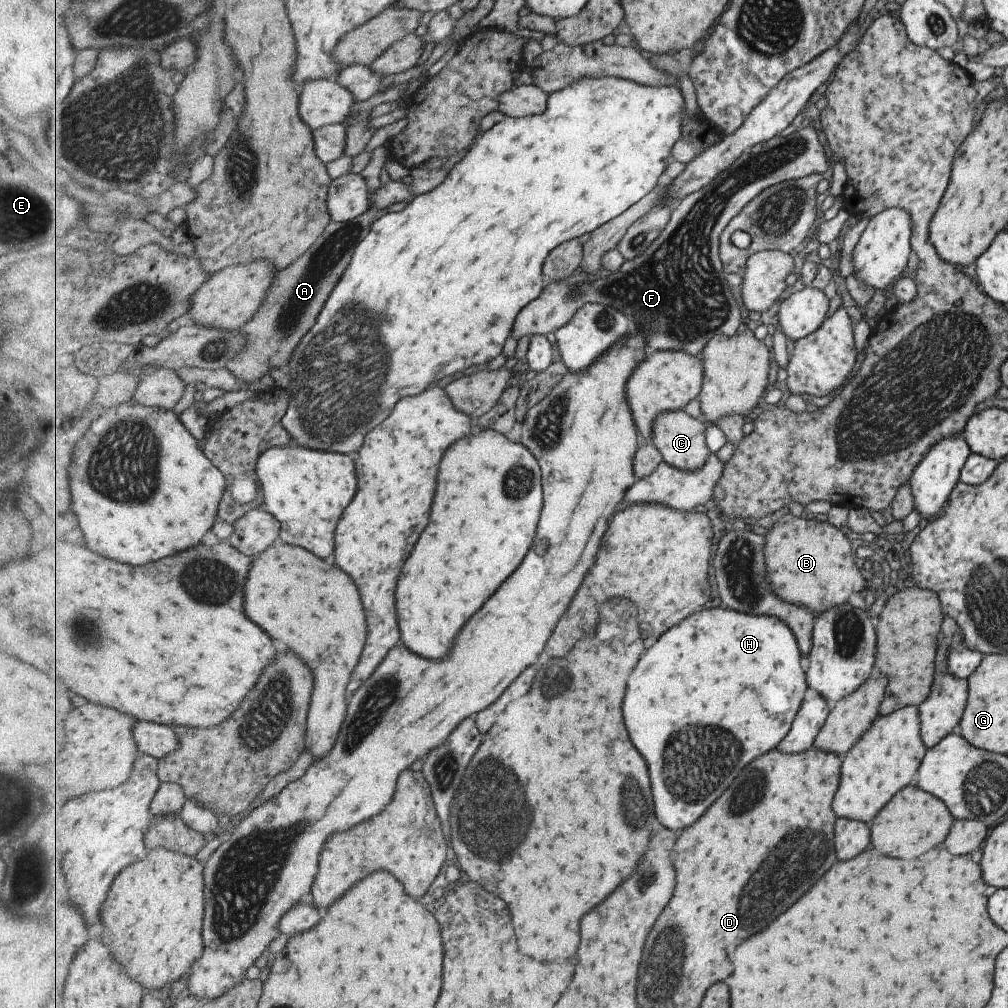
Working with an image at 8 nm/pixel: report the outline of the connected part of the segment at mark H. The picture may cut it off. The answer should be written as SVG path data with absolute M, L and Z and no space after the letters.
M707 608L700 612L691 614L691 618L685 618L685 622L677 624L673 630L668 630L659 638L655 646L645 650L645 658L641 658L641 666L633 672L633 678L629 680L629 694L625 696L625 724L629 726L629 734L633 738L633 744L641 754L645 754L645 760L649 762L651 768L651 778L653 778L653 796L655 796L655 810L657 818L663 826L671 830L685 830L693 826L723 794L725 790L733 784L733 780L759 756L777 749L780 742L788 736L792 729L792 724L796 720L797 713L804 704L803 696L809 688L808 672L801 666L803 651L796 634L792 634L791 628L773 618L773 616L747 614L733 609Z

